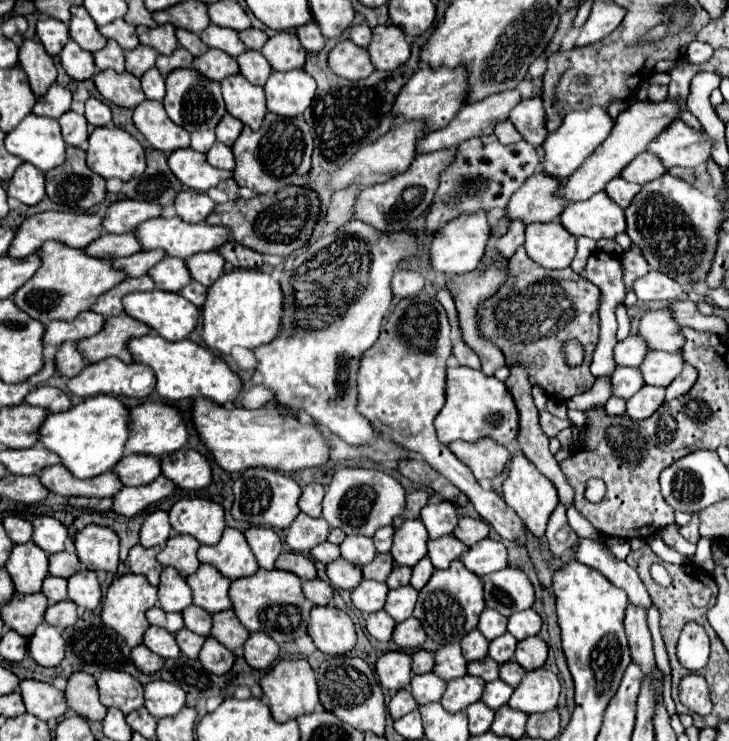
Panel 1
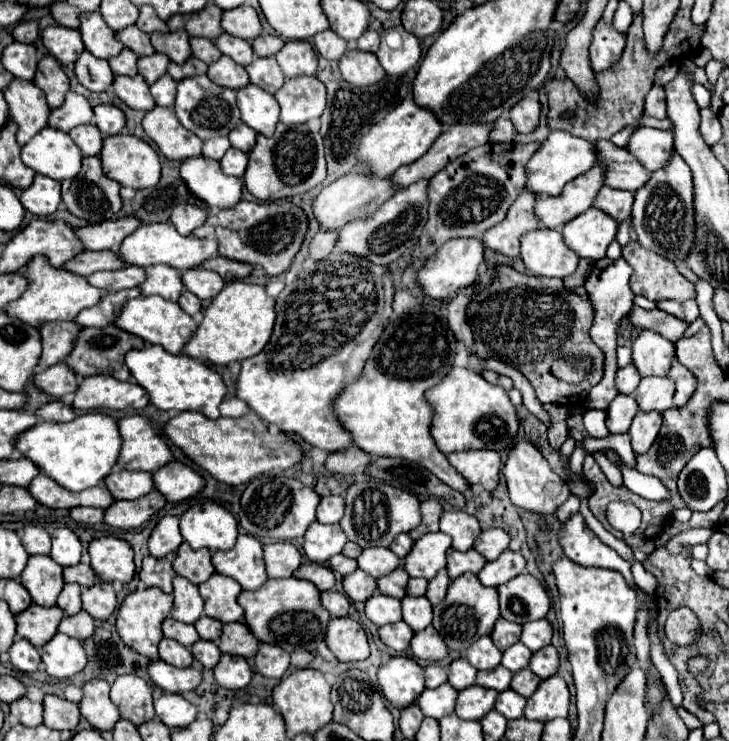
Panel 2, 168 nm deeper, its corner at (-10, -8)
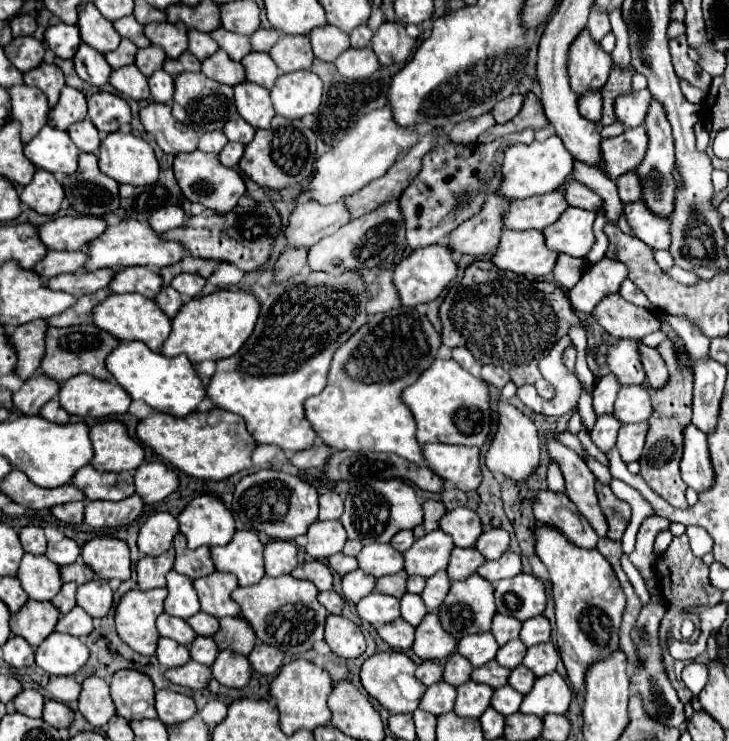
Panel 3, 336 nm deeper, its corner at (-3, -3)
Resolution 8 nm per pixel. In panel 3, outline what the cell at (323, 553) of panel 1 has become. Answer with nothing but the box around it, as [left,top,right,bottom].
[328,553,358,575]

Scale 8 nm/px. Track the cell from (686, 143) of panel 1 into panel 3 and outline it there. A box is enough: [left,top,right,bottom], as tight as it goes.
[600,127,648,179]

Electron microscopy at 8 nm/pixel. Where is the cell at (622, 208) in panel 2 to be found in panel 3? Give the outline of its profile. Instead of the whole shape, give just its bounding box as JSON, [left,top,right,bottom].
[564,179,602,211]

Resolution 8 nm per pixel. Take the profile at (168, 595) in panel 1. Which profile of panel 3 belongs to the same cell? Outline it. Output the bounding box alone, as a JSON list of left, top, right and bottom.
[164,571,200,619]

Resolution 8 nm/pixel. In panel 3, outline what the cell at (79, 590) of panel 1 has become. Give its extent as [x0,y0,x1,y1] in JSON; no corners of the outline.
[76,579,112,617]

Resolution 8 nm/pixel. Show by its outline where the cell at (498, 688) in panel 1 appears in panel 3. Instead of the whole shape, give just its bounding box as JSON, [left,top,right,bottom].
[492,685,522,717]

